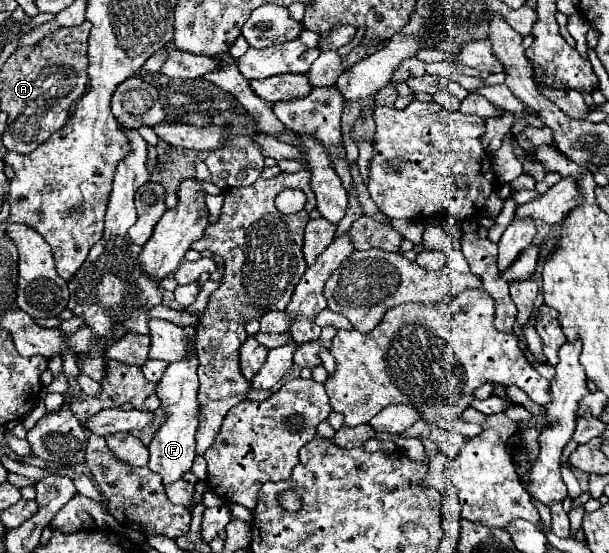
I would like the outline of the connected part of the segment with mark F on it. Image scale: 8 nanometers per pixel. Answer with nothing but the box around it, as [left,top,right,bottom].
[148,354,198,484]

